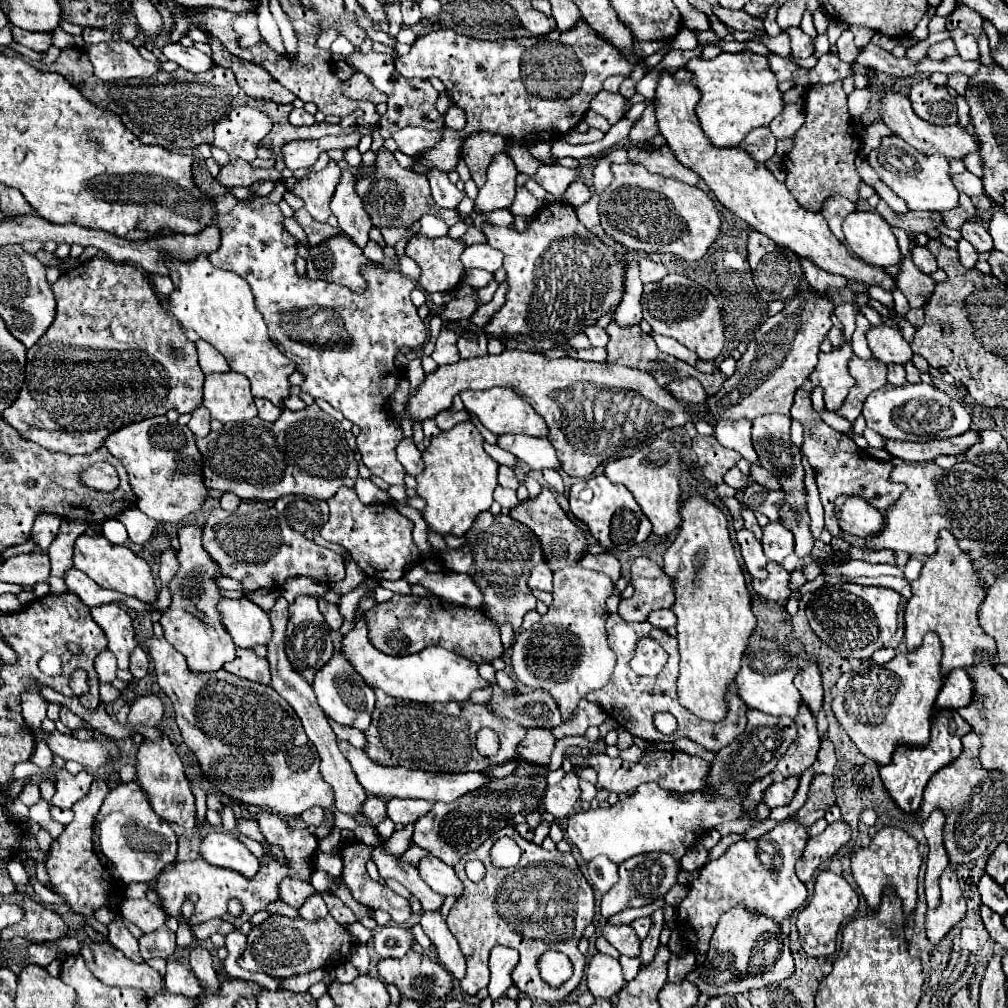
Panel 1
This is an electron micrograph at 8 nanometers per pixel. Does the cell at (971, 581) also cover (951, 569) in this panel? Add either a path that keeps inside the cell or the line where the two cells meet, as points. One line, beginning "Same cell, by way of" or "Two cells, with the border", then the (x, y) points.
Same cell, by way of (960, 578)

